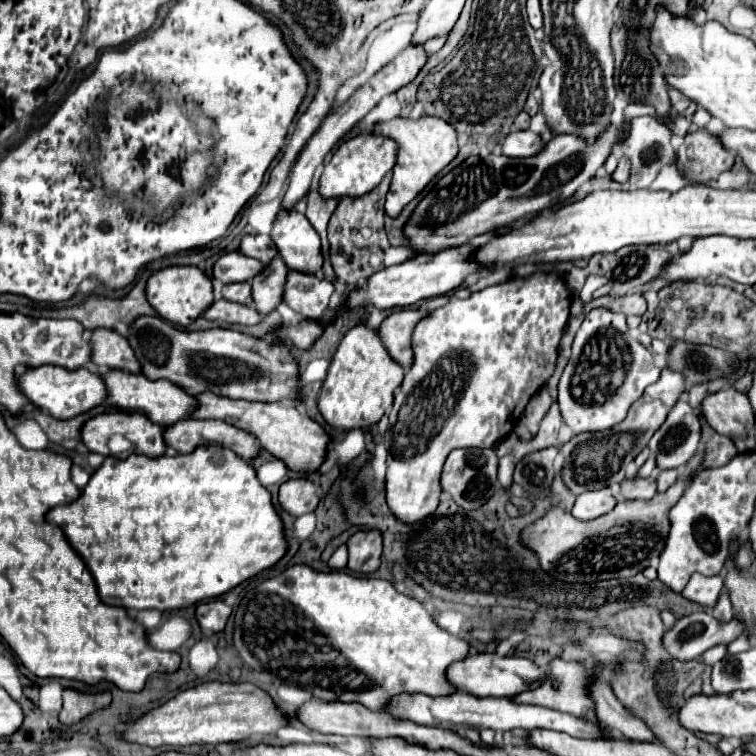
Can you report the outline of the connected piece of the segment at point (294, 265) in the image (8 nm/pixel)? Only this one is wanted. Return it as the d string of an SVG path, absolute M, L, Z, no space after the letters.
M291 210L291 214L277 214L271 238L291 270L303 274L315 274L321 270L323 254L319 234L297 210Z

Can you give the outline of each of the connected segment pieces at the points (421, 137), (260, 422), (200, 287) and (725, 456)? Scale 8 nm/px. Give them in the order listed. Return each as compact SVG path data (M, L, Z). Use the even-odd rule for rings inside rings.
M423 116L421 120L409 120L409 118L395 118L391 122L375 124L373 128L379 136L389 136L399 144L397 164L393 168L393 180L391 188L387 192L385 200L385 214L389 218L399 218L401 210L423 192L423 188L457 156L457 132L449 122L443 122L435 116Z
M199 394L199 412L193 414L193 418L215 418L223 420L231 426L239 426L243 430L251 430L261 442L261 446L271 452L275 458L283 460L289 470L299 474L313 474L319 472L321 466L327 460L327 448L331 442L331 436L319 426L315 420L311 420L305 412L297 410L295 406L283 406L281 402L263 404L263 402L247 402L247 400L229 400L219 398L215 394Z
M171 266L151 274L147 282L147 300L163 320L175 326L189 326L213 304L215 298L211 278L197 266Z
M703 422L701 442L707 442L707 462L705 462L705 468L723 466L737 454L735 442L731 438L727 438L727 436L715 434L715 430L711 430L705 422Z

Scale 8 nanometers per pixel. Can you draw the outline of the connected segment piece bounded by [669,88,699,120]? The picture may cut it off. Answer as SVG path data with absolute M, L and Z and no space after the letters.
M675 88L669 90L669 98L671 98L671 106L673 106L673 110L679 112L681 116L685 116L687 120L691 120L693 114L695 114L695 110L699 108L699 106L695 106L697 102L691 102L687 96L683 96L683 94L681 94L679 90L675 90Z

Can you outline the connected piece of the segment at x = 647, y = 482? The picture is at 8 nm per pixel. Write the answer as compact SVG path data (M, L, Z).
M653 476L649 478L633 478L633 480L623 480L621 482L621 494L629 500L633 498L653 498L657 492L657 482Z

